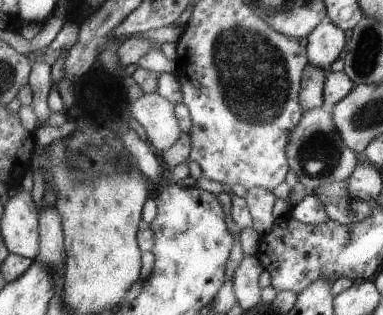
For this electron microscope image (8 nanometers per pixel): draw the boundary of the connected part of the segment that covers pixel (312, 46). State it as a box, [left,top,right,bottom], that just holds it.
[307,19,346,72]

